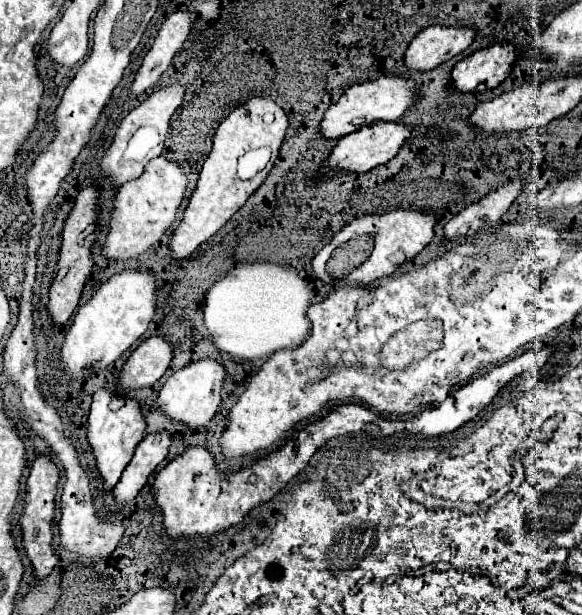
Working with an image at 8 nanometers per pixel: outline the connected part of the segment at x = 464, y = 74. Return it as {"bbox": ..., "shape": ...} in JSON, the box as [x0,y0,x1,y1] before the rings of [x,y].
{"bbox":[450,44,516,92],"shape":[[[494,44],[478,50],[472,56],[460,60],[452,68],[450,88],[452,92],[486,92],[510,74],[516,62],[516,48],[512,44]]]}

